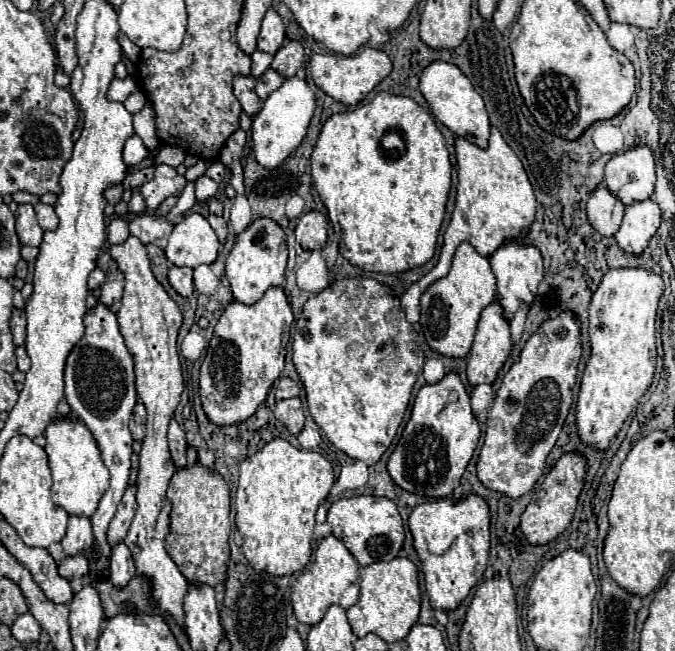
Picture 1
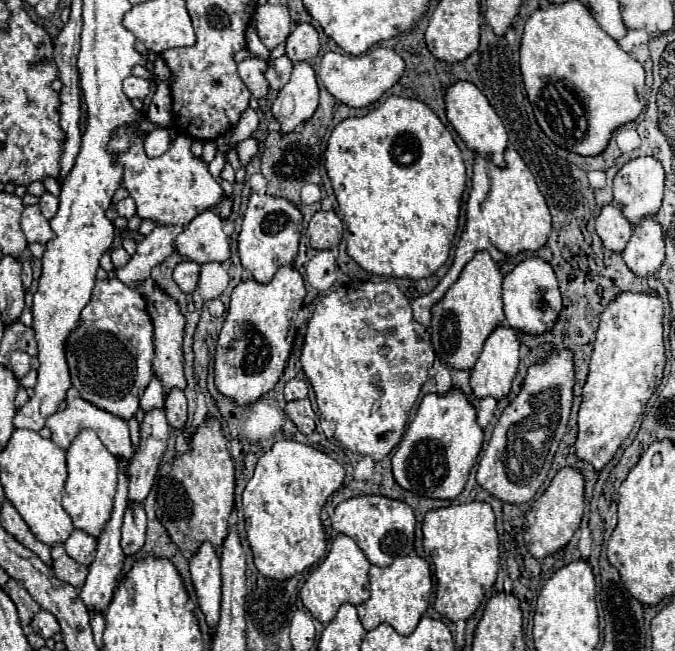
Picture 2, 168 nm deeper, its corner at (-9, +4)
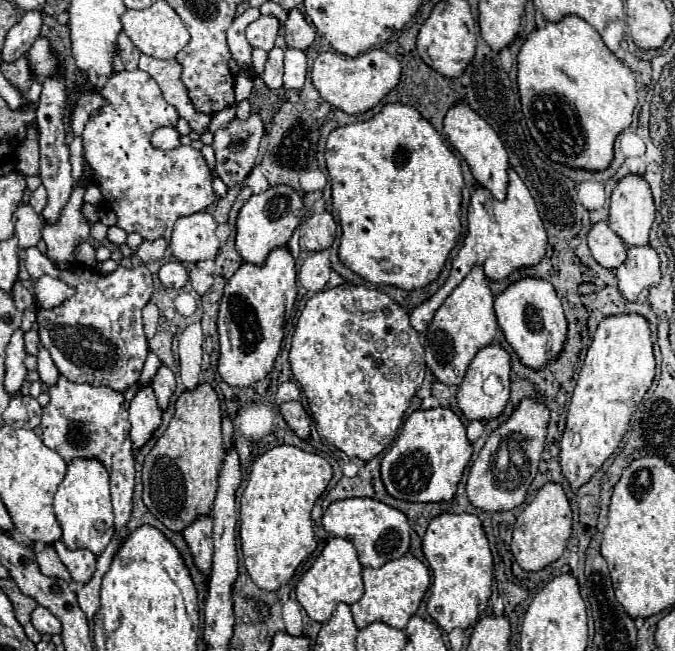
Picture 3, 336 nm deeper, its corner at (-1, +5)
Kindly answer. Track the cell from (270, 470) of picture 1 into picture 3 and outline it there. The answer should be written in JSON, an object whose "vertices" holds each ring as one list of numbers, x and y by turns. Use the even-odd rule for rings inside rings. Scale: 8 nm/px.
{"vertices":[[275,446,261,454,249,472,247,486,241,494,241,508,239,508,239,538,241,538,241,550,245,556,245,566,251,576,251,580,263,588,263,590,277,590,283,586,297,570,297,566,313,554,317,548,317,540,313,534,313,522,311,522,311,510,317,498,325,492,329,480,333,478,331,464,319,456,309,454,297,446]]}

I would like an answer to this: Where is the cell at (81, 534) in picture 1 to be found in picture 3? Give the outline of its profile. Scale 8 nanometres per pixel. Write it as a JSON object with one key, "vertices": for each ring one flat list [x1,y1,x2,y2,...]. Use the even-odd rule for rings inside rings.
{"vertices":[[57,540,57,542,53,544,53,548,57,550,61,562,69,568,71,578,73,578,75,582,83,582,83,584,85,584,85,582,91,580,91,576,93,576,93,572,95,572,95,556,93,556,93,552,89,552,89,550,85,550,85,548,69,550,69,548,63,544,63,540]]}

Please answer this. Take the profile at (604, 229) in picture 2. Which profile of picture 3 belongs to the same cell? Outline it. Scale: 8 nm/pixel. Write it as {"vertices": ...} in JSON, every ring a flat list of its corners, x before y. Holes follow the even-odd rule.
{"vertices":[[607,222,593,224,587,236,587,242,589,242,589,250,593,258,605,268,621,266,627,256,627,248,623,240,609,228]]}

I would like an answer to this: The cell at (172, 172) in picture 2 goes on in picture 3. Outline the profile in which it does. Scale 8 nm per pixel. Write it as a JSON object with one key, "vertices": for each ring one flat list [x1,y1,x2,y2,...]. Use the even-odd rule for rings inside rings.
{"vertices":[[115,72,101,90,101,96,107,100,107,106,103,106,101,114,87,122,83,130,83,152,85,160,95,170,95,184,101,188,105,196,105,206,117,212,117,226,125,232,139,232,145,240,155,240,161,236,169,238,177,218,201,212,215,202,209,166,203,154,191,146,179,146,173,150,155,150,151,146,151,132,161,126,177,124,179,114,173,106,169,106,163,100,157,82,147,72]]}

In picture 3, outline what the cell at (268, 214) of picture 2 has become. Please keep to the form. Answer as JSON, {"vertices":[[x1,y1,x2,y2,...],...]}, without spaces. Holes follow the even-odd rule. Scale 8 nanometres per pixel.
{"vertices":[[275,186,263,194,251,196,237,216,237,230,235,230,235,250,243,258,243,262,251,262,255,266,263,266,269,252,279,246,287,246,291,234,301,224,303,202,297,192,289,186]]}

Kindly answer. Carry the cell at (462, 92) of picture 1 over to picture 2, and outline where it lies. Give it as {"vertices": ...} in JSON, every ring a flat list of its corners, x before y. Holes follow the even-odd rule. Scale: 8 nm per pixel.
{"vertices":[[459,81,459,83,449,87,449,91,445,95,445,105,447,105,447,119,453,125,453,129,459,133,459,137,465,141,465,145,473,153,483,155,485,159,495,163,497,167,505,167,503,153,505,153,505,149,509,145,507,131,503,127,501,119,497,117,497,113,493,111,493,107,489,105,487,97,473,83]]}

